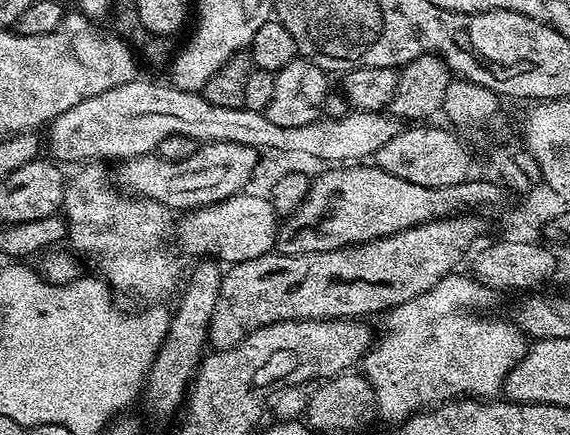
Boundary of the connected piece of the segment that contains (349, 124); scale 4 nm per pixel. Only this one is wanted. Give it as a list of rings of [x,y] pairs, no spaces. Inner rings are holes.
[[[136,78],[125,82],[121,86],[113,86],[113,90],[105,90],[105,94],[97,94],[93,98],[85,98],[85,102],[77,102],[77,106],[73,106],[73,110],[65,110],[65,114],[61,114],[56,120],[52,120],[49,125],[51,137],[45,140],[45,144],[51,147],[50,155],[56,161],[62,162],[64,165],[71,164],[70,166],[78,166],[84,162],[108,162],[107,160],[115,160],[114,162],[122,162],[131,160],[134,156],[145,156],[154,153],[158,149],[159,144],[163,139],[170,136],[184,136],[185,138],[193,138],[196,142],[206,142],[212,144],[213,142],[237,142],[241,146],[249,146],[256,150],[264,150],[268,148],[271,152],[300,152],[303,156],[312,156],[315,160],[331,160],[332,165],[339,166],[344,162],[363,162],[368,158],[374,157],[377,150],[381,150],[381,146],[385,146],[385,142],[389,142],[389,138],[393,138],[399,131],[401,131],[400,121],[396,120],[394,116],[388,114],[386,111],[382,112],[357,112],[354,110],[344,111],[343,115],[334,118],[320,118],[309,122],[305,126],[277,126],[277,122],[269,122],[266,112],[258,112],[257,110],[249,110],[248,108],[226,108],[225,106],[213,106],[213,102],[209,102],[198,92],[186,92],[180,88],[176,88],[170,82],[158,84],[155,80],[142,80]]]

